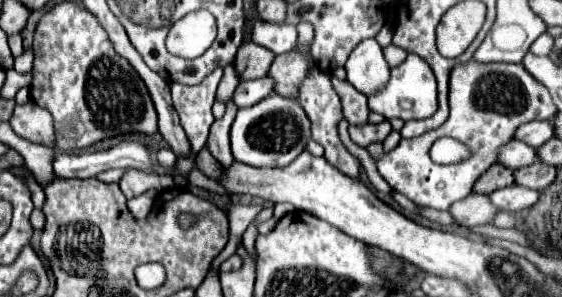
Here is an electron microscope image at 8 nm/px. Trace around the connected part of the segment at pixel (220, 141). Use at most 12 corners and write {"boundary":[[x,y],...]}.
{"boundary":[[233,100],[215,120],[205,146],[223,168],[233,164],[229,128],[237,114]]}

